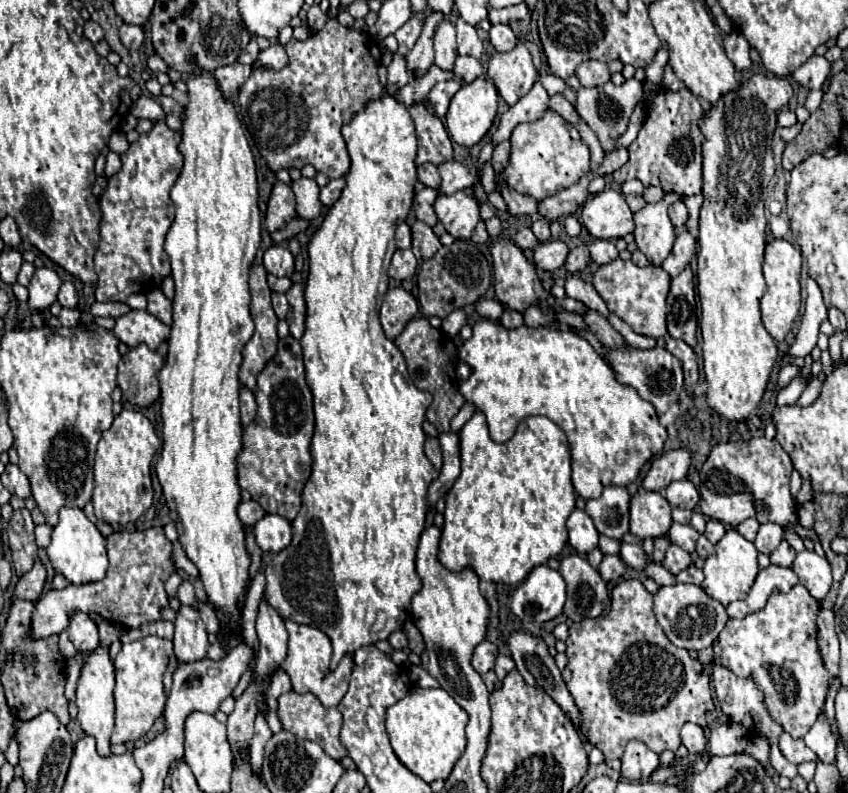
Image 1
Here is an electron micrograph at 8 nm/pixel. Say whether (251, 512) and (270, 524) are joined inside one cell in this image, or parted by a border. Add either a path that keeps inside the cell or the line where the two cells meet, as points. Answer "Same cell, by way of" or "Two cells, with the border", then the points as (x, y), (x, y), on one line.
Two cells, with the border (251, 529), (266, 515), (266, 513)

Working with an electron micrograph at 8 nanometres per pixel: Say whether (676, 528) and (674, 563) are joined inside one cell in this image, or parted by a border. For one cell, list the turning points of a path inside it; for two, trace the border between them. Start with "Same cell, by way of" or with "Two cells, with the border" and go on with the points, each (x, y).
Two cells, with the border (671, 543), (675, 543), (675, 545), (678, 545), (679, 547), (681, 547), (681, 549), (684, 549), (685, 551), (688, 551), (690, 554), (694, 555)

